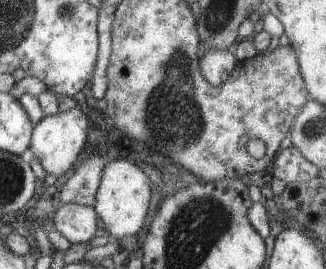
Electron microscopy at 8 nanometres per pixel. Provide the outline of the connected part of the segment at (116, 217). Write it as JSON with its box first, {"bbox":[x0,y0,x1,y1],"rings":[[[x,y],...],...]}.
{"bbox":[92,157,151,240],"rings":[[[125,157],[109,159],[101,172],[101,181],[97,186],[92,205],[99,219],[101,232],[108,235],[111,240],[133,234],[140,236],[143,231],[141,225],[147,215],[151,199],[151,186],[149,177],[137,165],[133,165],[131,160]]]}

